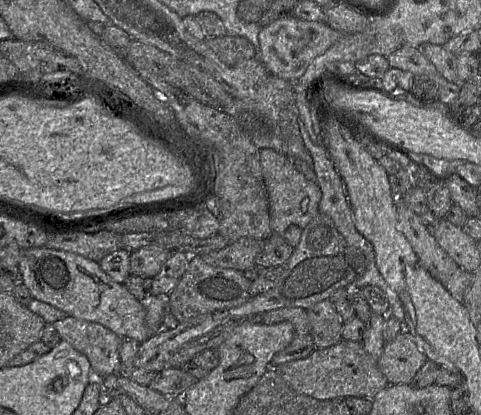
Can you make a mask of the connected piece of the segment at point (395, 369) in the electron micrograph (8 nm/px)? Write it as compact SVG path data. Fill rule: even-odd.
M403 330L396 338L385 343L378 367L391 384L410 384L428 360L411 334Z

